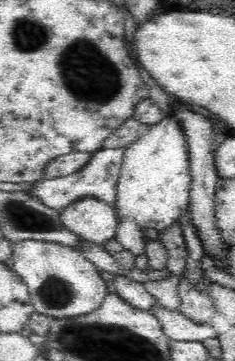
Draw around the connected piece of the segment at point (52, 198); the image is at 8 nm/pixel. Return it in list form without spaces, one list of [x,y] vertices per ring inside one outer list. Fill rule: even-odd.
[[[106,145],[101,150],[93,152],[93,156],[88,160],[88,165],[82,171],[66,177],[38,180],[34,185],[22,188],[26,194],[32,194],[40,202],[44,202],[44,205],[54,210],[62,211],[66,206],[83,197],[94,197],[115,207],[116,186],[122,170],[124,152],[124,147],[112,148]]]

